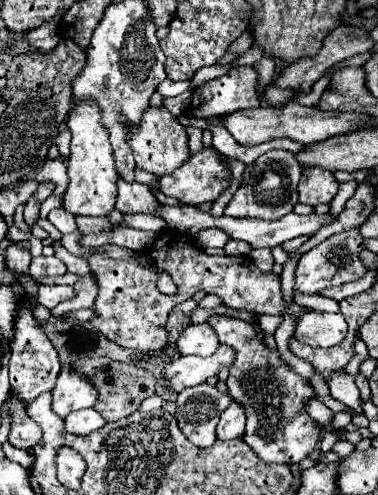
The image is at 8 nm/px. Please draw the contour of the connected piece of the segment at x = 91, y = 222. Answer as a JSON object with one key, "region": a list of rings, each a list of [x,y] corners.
{"region":[[[77,218],[77,228],[85,234],[85,232],[93,232],[93,234],[99,234],[103,230],[113,230],[109,218]]]}

